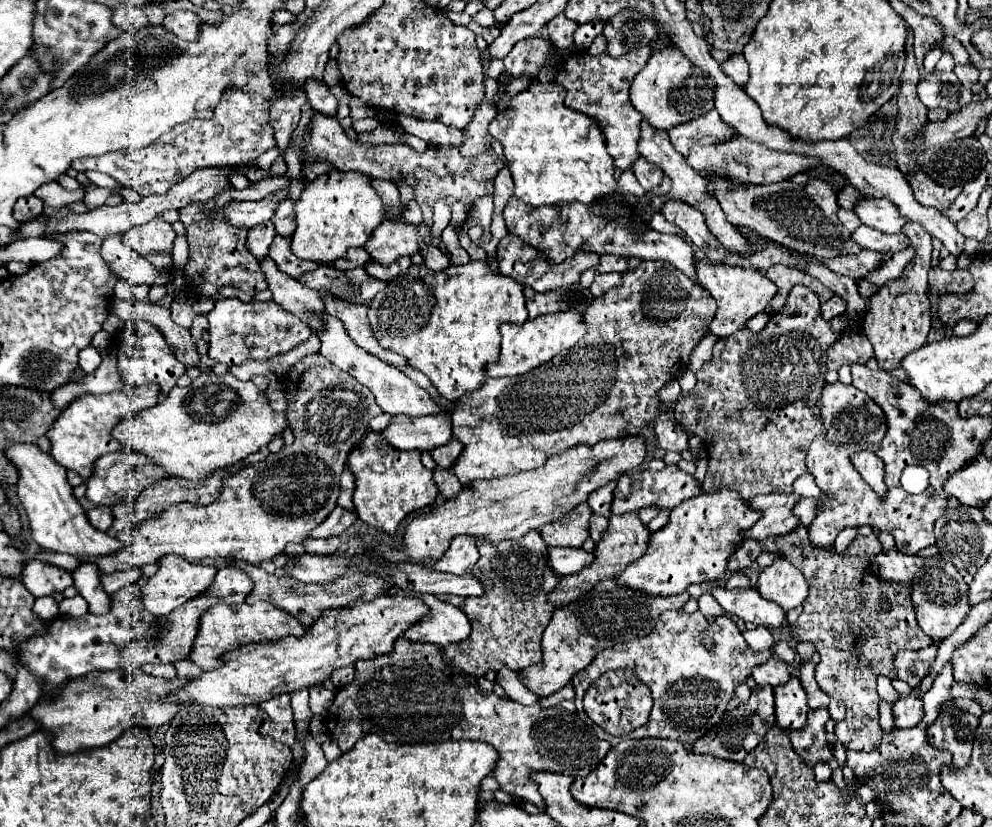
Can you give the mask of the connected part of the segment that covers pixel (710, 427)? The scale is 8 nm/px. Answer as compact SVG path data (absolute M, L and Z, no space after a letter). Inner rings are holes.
M797 285L795 289L791 289L789 297L787 297L787 305L775 313L771 317L771 321L767 323L767 327L761 331L761 333L751 333L747 327L745 329L739 329L739 333L733 333L731 337L721 337L717 339L715 347L713 347L713 361L709 365L703 365L695 377L697 377L697 387L693 393L689 393L687 397L681 397L675 407L673 407L673 417L675 421L689 433L701 437L707 445L707 451L709 451L709 469L707 469L707 475L703 479L703 491L715 491L719 487L735 487L737 493L741 493L743 499L753 499L755 495L759 493L791 493L793 491L793 483L795 479L799 479L803 473L807 473L807 465L805 465L805 455L807 455L807 449L811 445L811 441L817 437L817 435L823 435L827 433L825 427L823 427L823 421L821 421L821 413L819 413L819 407L817 407L817 399L825 387L825 373L827 373L827 365L825 365L825 357L827 357L827 349L845 333L845 331L851 331L855 333L857 331L857 325L849 321L849 317L843 313L839 317L835 317L833 321L825 321L821 317L821 307L819 307L819 297L815 297L815 293L811 293L807 287L803 285Z

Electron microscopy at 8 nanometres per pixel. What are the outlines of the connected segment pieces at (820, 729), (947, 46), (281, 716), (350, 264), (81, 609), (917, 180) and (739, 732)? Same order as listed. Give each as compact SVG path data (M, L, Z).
M827 709L809 711L807 725L801 731L789 733L795 751L809 765L815 765L817 761L829 761L833 757L831 745L825 739L825 723L827 723L827 719L829 719Z
M945 37L943 43L941 43L941 49L947 51L947 53L951 53L957 65L967 65L967 63L969 63L969 55L967 55L967 51L965 51L965 47L961 45L959 39L955 39L955 37Z
M281 693L269 701L261 701L257 707L267 715L263 725L259 727L259 733L291 747L295 743L295 723L289 695Z
M359 247L359 249L349 249L345 257L337 259L337 261L333 261L329 265L335 267L335 269L343 269L345 271L345 269L355 269L355 267L365 265L365 263L367 263L367 251L363 247Z
M77 595L77 597L71 597L71 599L63 599L59 603L59 613L61 615L79 617L79 615L85 615L87 613L87 607L85 607L85 601Z
M915 167L907 177L907 183L913 189L915 199L925 205L925 207L935 207L939 211L947 209L953 199L961 193L961 187L943 187L939 183L935 183L931 177L927 177L927 173L923 173L923 169Z
M759 687L759 689L753 689L751 699L747 703L743 703L735 711L725 713L723 721L715 729L705 733L689 749L695 751L695 753L713 755L713 757L721 757L721 759L729 759L729 761L741 763L745 759L745 755L751 753L759 745L759 741L765 737L765 733L773 725L775 725L775 697L773 697L773 689L771 687Z

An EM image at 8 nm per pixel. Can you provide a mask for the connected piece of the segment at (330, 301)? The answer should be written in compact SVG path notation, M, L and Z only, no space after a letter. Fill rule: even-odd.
M319 291L319 295L323 297L325 311L329 315L333 315L333 317L337 317L337 319L343 321L349 337L359 347L363 347L367 353L383 359L389 365L407 365L407 361L403 361L403 357L399 357L397 353L381 349L377 345L375 337L371 337L371 329L369 329L369 321L367 321L367 307L365 305L347 303L347 301L337 299L337 297L333 297L331 293L325 293L325 291Z

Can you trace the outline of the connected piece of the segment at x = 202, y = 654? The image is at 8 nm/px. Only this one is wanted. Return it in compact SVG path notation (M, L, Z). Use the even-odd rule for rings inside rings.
M243 603L243 605L213 605L203 617L201 617L201 625L199 625L199 633L193 645L193 651L189 655L189 659L193 663L197 663L203 671L213 671L219 669L221 663L221 655L233 649L239 649L241 645L247 643L257 643L263 639L275 639L275 637L283 637L283 635L295 635L295 637L303 637L303 633L307 633L307 627L303 627L293 615L281 611L279 607L271 605L271 603Z

